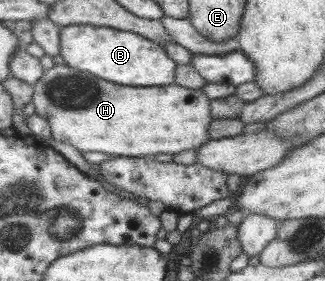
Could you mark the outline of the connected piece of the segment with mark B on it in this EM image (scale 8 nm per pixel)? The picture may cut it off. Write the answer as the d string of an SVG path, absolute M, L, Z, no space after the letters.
M77 24L62 28L61 56L65 63L74 69L91 73L120 85L136 87L169 86L176 84L177 61L171 58L164 45L146 39L132 31L121 31L112 27L95 27L92 25Z

